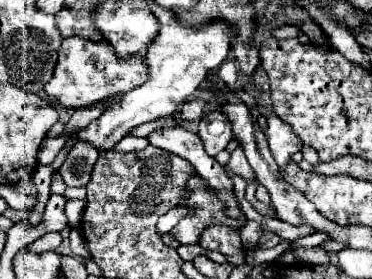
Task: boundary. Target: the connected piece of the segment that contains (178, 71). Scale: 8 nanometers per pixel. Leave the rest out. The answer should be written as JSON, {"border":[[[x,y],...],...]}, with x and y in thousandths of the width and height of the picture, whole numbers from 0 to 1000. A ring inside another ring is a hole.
{"border":[[[573,75],[519,104],[492,90],[438,90],[390,197],[395,290],[368,319],[331,333],[320,369],[293,376],[266,427],[212,470],[212,498],[250,520],[266,548],[293,541],[368,448],[476,405],[481,376],[497,369],[497,355],[508,355],[556,283],[556,262],[605,219],[621,133],[632,133],[632,111],[605,75]]]}

